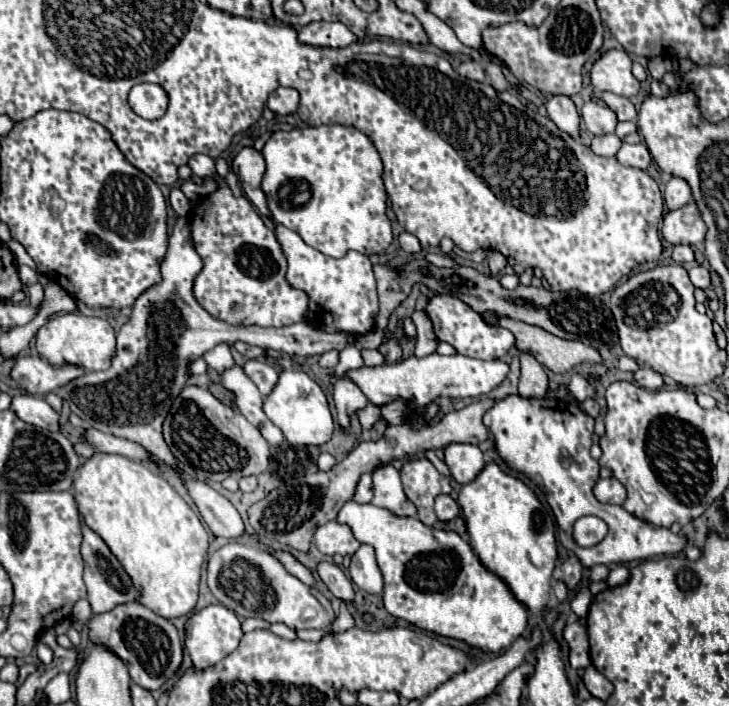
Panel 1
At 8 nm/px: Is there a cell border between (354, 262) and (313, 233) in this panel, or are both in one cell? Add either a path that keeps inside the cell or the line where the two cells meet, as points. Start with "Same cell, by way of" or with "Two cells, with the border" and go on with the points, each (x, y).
Two cells, with the border (276, 224), (295, 231), (307, 245), (318, 249), (329, 257), (341, 259), (349, 251), (358, 251), (363, 255), (369, 256)

